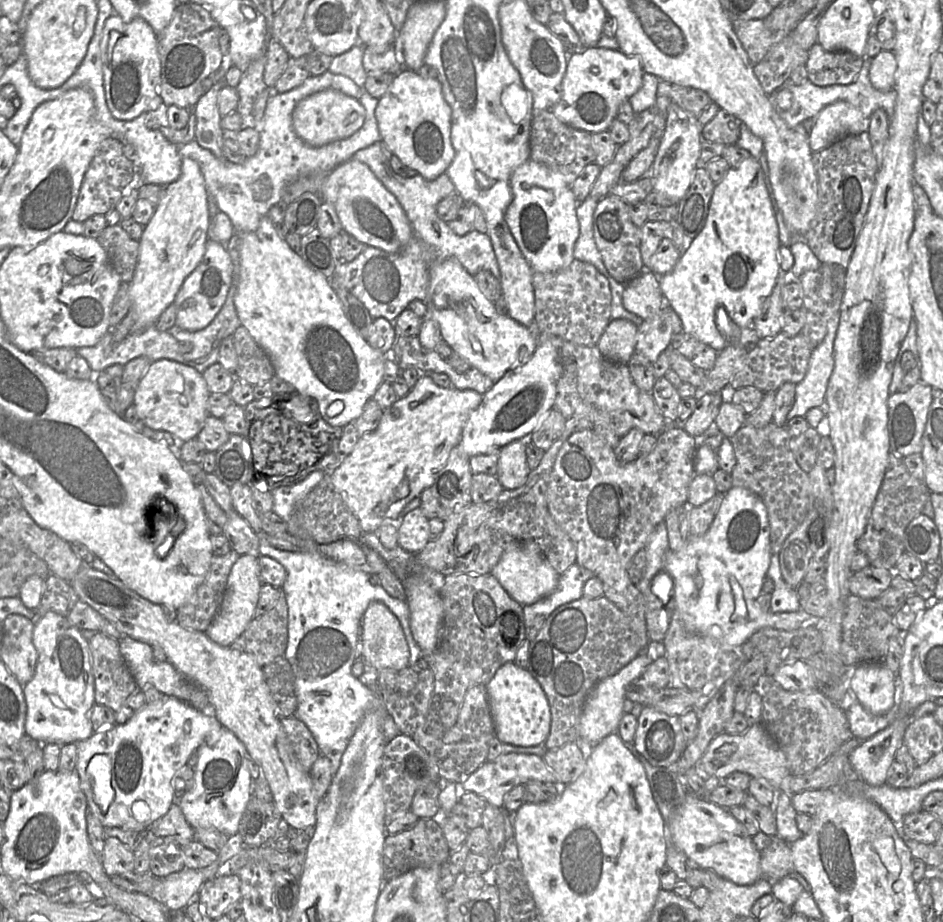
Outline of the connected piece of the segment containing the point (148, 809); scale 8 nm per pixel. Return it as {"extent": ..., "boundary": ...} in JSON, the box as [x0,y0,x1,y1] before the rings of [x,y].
{"extent":[76,696,223,831],"boundary":[[[167,696],[156,704],[145,704],[126,723],[95,732],[86,740],[77,742],[76,771],[88,808],[105,828],[147,831],[171,808],[176,796],[171,780],[178,769],[186,765],[191,754],[205,742],[211,732],[219,732],[223,726],[216,717],[196,710],[186,702]]]}

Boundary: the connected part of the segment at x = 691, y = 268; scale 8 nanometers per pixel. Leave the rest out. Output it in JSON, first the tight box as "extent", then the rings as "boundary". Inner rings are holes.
{"extent":[659,156,781,352],"boundary":[[[751,156],[737,166],[729,167],[724,177],[715,183],[703,229],[693,238],[688,249],[681,254],[672,271],[659,276],[659,286],[665,302],[679,316],[682,331],[717,352],[727,346],[734,346],[733,344],[737,344],[740,340],[740,336],[727,335],[729,329],[741,334],[744,328],[754,327],[754,319],[759,315],[777,282],[781,269],[778,262],[781,243],[774,207],[763,171],[755,157]],[[718,307],[723,307],[728,315],[727,323],[723,322],[719,326],[716,324]]]}

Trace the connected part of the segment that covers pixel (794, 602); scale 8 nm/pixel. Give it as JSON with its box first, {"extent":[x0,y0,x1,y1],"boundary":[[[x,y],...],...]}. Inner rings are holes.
{"extent":[767,553,801,613],"boundary":[[[773,553],[771,554],[767,577],[771,578],[774,582],[769,610],[775,613],[780,613],[795,612],[801,609],[797,591],[784,581],[778,555]]]}

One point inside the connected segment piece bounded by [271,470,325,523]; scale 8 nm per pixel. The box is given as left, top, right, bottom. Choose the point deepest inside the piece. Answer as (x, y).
(285, 497)

